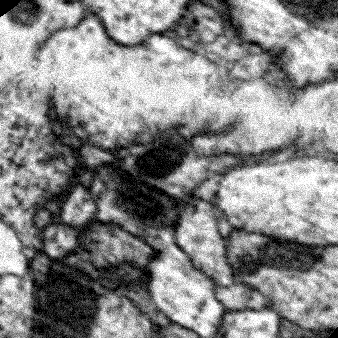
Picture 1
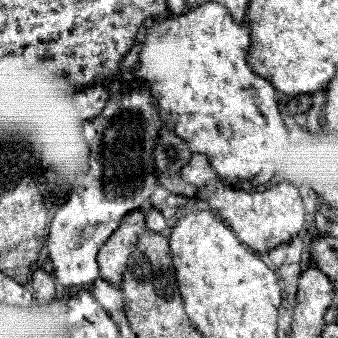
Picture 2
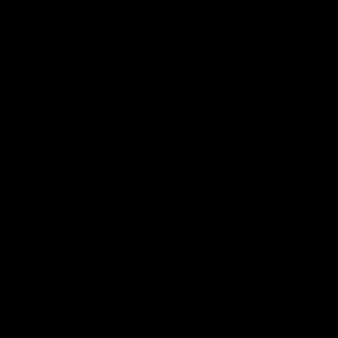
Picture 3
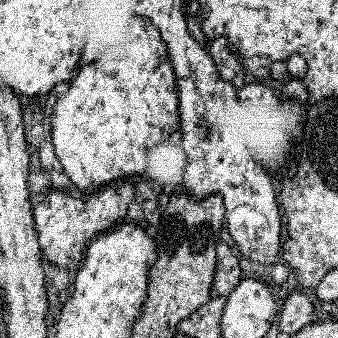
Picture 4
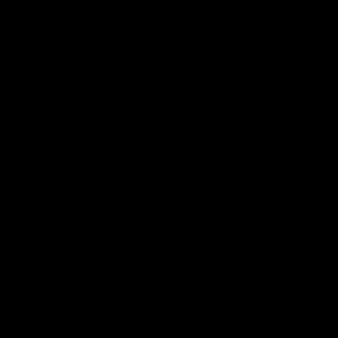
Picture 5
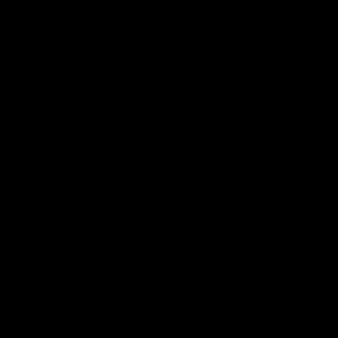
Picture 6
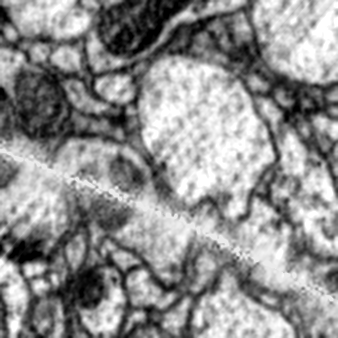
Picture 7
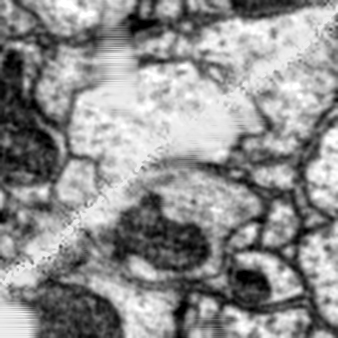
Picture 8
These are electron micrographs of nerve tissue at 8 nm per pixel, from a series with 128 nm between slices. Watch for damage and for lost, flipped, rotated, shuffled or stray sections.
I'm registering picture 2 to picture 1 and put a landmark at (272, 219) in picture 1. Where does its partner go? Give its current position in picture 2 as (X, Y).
(191, 273)

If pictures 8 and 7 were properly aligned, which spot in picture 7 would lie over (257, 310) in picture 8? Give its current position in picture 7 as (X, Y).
(69, 300)

